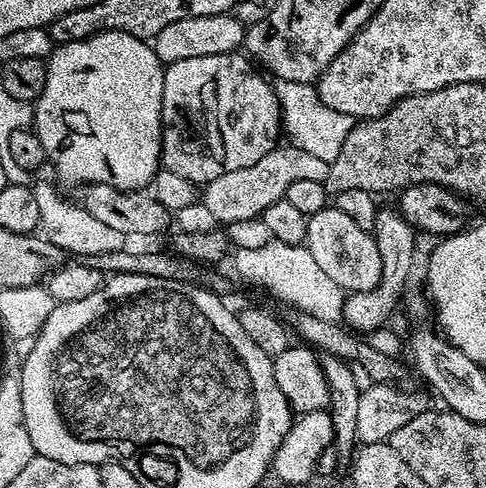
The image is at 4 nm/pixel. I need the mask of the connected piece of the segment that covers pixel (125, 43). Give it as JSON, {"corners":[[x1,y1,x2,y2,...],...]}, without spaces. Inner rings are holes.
{"corners":[[108,30,102,34,91,36,87,40,79,40,75,44,57,46,53,55,47,59,45,68,47,84,43,84,43,92,35,103,35,129,39,140,43,140,45,157,48,165,65,182,81,182,80,184,109,182,124,191,140,191,152,183,157,171,162,169,161,164,161,109,163,108,163,76,165,66,158,60,152,45,144,38,136,38,127,32]]}

